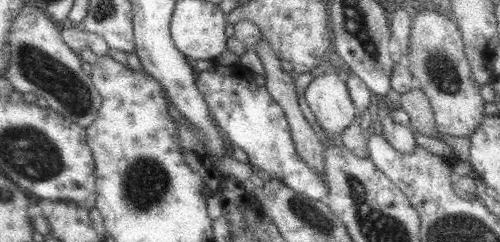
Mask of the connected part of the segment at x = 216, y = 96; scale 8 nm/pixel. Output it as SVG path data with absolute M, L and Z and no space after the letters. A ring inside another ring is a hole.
M214 62L214 66L210 69L199 71L195 84L199 92L203 94L212 122L219 127L219 131L223 133L223 138L227 138L233 148L237 147L245 152L248 158L247 162L251 166L263 170L271 178L278 180L287 188L291 188L291 190L295 190L295 192L311 200L319 201L323 194L328 194L328 187L325 185L326 182L323 176L317 175L295 153L295 147L282 108L271 98L271 94L267 92L264 86L257 86L257 83L254 81L254 74L249 69L246 69L239 63L230 66L220 66Z

